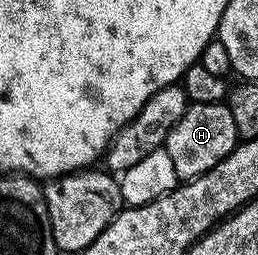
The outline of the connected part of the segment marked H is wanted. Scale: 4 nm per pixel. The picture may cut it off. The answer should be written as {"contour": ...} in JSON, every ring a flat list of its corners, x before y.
{"contour":[[227,103,189,104,186,115,174,123,170,135,166,135,163,148,174,162,174,171,181,182,192,181,210,171,222,159,226,159,238,144,234,118]]}

